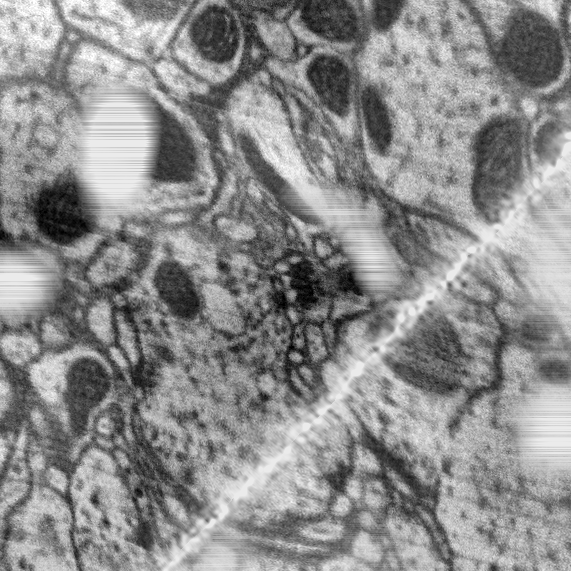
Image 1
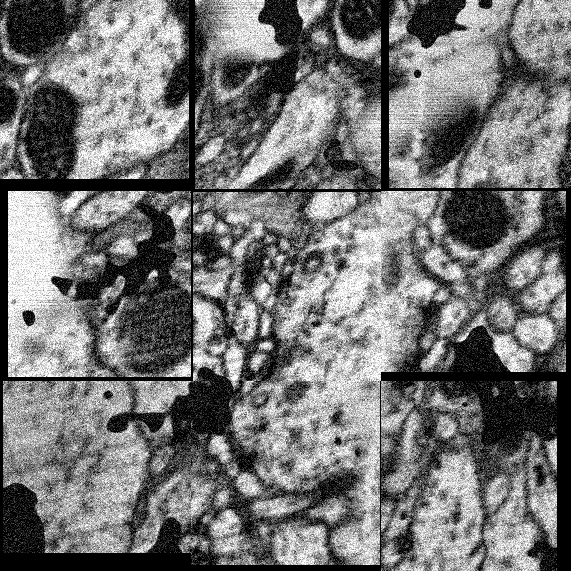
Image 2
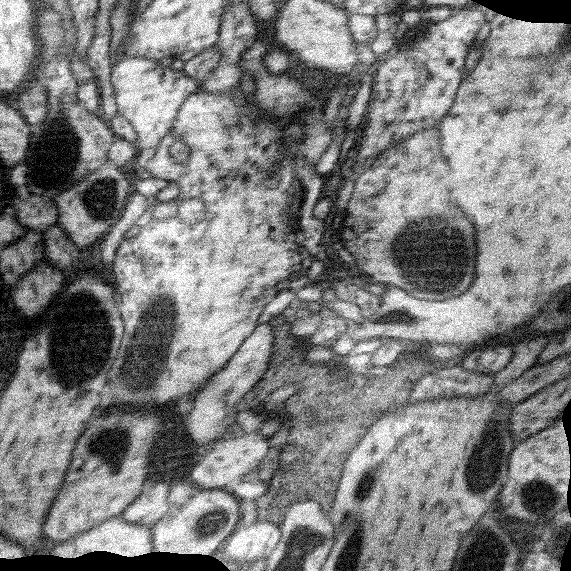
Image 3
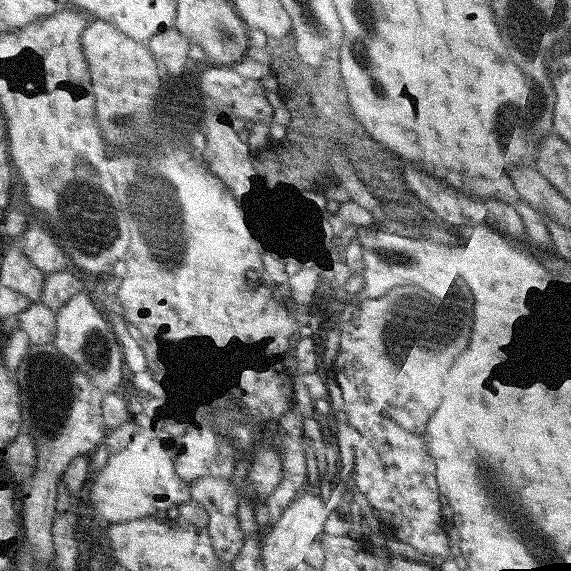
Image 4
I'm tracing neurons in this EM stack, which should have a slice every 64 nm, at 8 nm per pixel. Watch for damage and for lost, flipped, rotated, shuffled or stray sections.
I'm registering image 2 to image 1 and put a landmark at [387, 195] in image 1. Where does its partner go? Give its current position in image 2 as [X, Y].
[165, 154]

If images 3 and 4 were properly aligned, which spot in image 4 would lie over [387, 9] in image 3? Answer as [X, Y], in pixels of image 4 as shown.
[357, 546]

